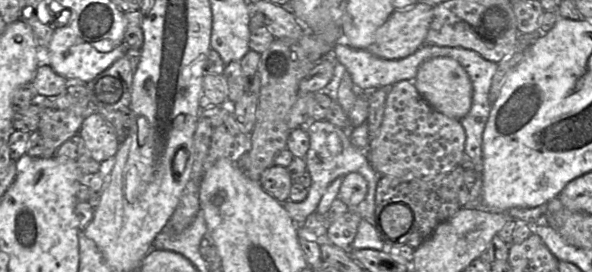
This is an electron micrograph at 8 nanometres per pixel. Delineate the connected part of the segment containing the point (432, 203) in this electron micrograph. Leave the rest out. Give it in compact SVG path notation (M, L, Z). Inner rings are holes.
M451 173L412 180L401 180L392 176L380 176L375 194L375 218L377 223L383 209L392 203L407 205L413 213L413 223L405 235L396 240L389 239L398 244L408 245L413 249L418 248L431 236L438 225L451 218L461 208L453 187Z

